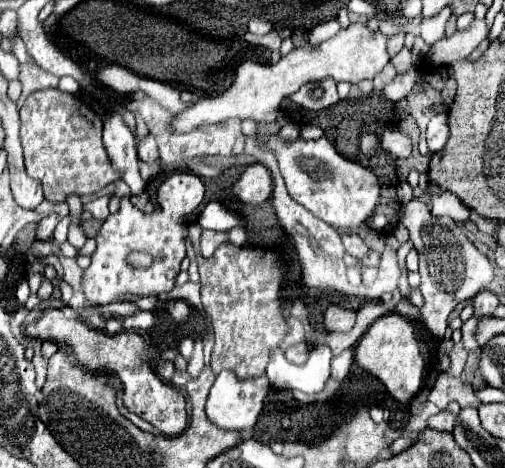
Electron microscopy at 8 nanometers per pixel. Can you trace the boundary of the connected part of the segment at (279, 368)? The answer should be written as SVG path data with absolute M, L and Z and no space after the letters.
M320 345L312 349L306 365L294 365L286 361L280 349L274 351L268 365L268 379L278 389L298 389L304 393L318 393L330 377L330 347Z

